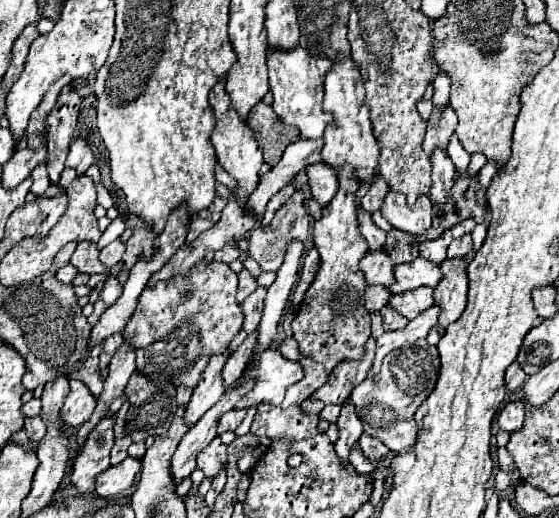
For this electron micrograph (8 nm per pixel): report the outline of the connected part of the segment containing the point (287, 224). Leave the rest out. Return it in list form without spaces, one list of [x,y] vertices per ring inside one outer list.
[[[298,189],[274,215],[272,223],[268,227],[256,227],[250,231],[250,247],[248,253],[254,261],[260,263],[262,271],[276,271],[284,259],[284,251],[286,251],[286,243],[290,243],[292,239],[300,239],[300,241],[308,241],[310,239],[310,213],[306,211],[304,205],[304,193],[302,189]]]

